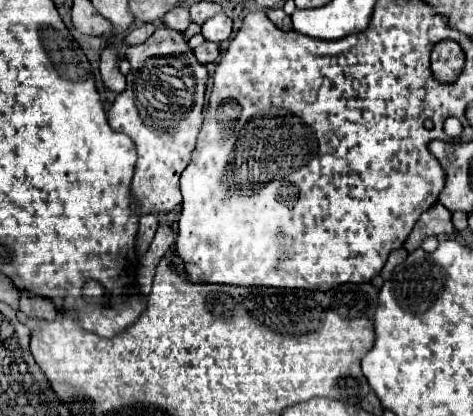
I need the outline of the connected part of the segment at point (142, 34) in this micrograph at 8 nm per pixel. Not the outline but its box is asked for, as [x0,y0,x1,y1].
[125,23,157,45]

